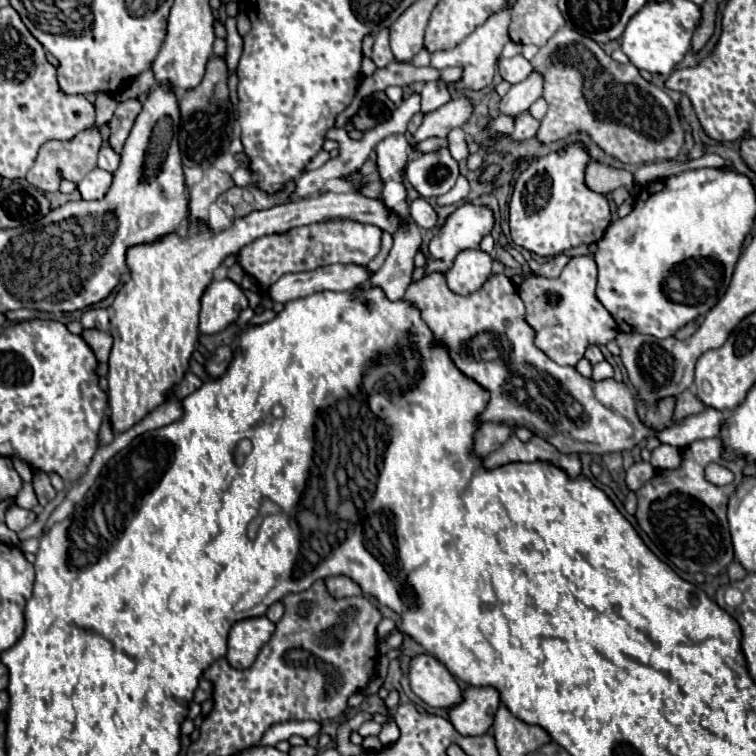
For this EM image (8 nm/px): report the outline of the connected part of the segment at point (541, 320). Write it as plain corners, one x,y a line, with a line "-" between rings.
590,256
572,258
558,278
526,276
524,282
518,286
518,296
526,308
524,320
534,330
534,344
556,364
576,366
590,346
606,346
610,340
616,338
616,322
612,320
610,312
600,304
594,290
596,290
596,262

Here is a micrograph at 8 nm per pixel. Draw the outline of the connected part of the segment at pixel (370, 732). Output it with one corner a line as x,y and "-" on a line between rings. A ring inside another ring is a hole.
368,720
368,722
364,722
364,724
358,728
358,734
360,734
362,738
366,738
366,736
378,736
380,730
382,730
382,726
380,726
378,722

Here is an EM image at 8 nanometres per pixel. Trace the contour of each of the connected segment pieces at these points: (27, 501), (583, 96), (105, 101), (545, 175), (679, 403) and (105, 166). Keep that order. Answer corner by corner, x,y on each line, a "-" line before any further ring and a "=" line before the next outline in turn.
24,484
24,486
22,486
22,490
20,490
18,496
16,496
16,504
18,504
20,508
24,508
24,510
32,510
32,508
38,504
36,494
34,494
34,490
32,490
30,484
=
560,28
530,60
534,72
544,80
542,98
548,104
548,112
540,122
536,134
540,144
552,144
568,138
574,132
588,134
596,146
600,146
608,156
620,160
622,164
652,164
658,160
676,160
684,146
684,130
680,126
676,104
672,98
652,82
646,82
634,64
614,62
592,38
582,36
576,30
=
98,94
96,96
96,104
94,104
96,114
98,114
96,116
96,124
98,126
106,126
112,120
112,116
114,116
116,106
118,106
116,98
112,98
110,94
=
576,144
560,152
550,152
548,156
534,160
526,170
522,170
510,200
510,234
516,246
526,248
538,256
552,258
564,250
582,244
594,244
604,236
604,230
610,224
610,208
604,196
596,196
596,192
588,192
588,188
584,188
584,168
588,162
588,154
580,144
=
688,390
684,394
680,394
676,398
676,410
674,410
674,420
680,422
688,416
694,416
694,414
700,414
704,410
704,404
=
102,146
98,152
98,168
106,172
116,172
120,166
120,154
116,154
110,146

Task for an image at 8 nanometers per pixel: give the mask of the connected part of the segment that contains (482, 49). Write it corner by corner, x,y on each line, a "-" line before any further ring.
506,8
504,12
498,12
496,16
490,16
486,20
486,24
482,24
480,28
476,28
476,32
472,32
472,36
468,36
468,40
464,40
464,44
458,44
456,48
448,50
448,52
434,52
432,54
432,68
444,70
448,66
458,66
462,68
462,76
460,80
452,82
450,88
456,92
466,92
466,90
482,90
486,86
492,84
494,80
494,72
496,72
496,64
498,58
502,54
502,48
506,44
508,38
508,22
510,22
510,10

